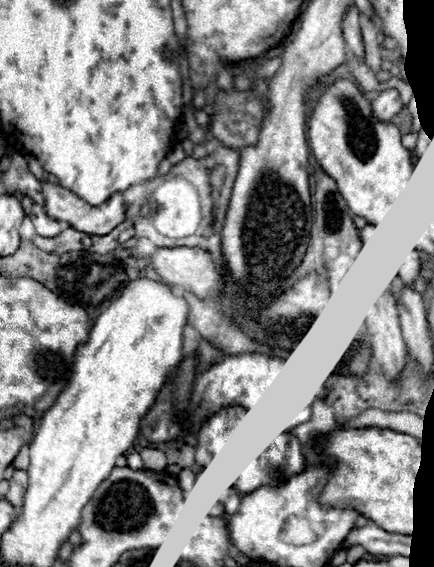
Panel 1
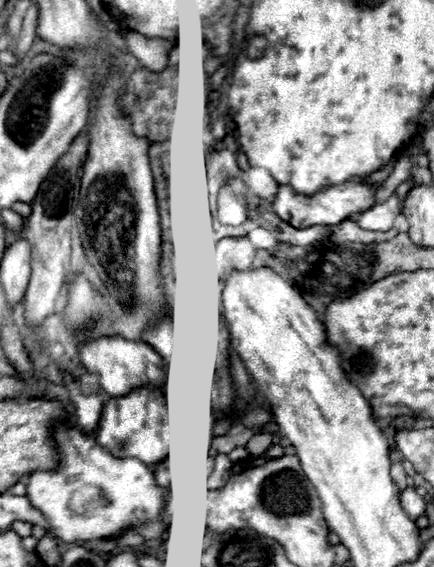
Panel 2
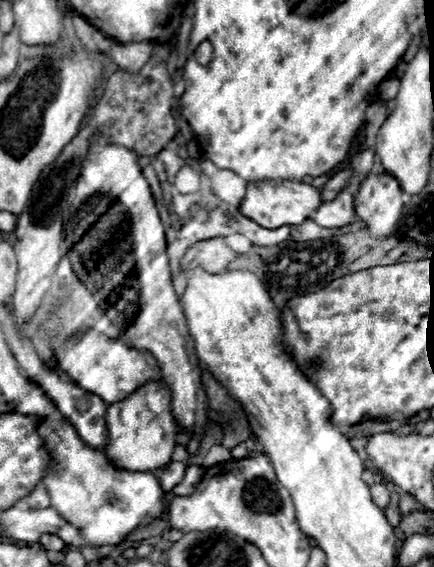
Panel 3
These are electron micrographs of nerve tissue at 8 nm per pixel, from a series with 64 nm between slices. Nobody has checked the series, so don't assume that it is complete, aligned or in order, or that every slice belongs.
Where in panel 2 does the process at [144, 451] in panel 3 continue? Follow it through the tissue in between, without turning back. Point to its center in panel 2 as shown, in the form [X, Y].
[140, 425]

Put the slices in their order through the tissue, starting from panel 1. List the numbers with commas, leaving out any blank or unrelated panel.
1, 2, 3

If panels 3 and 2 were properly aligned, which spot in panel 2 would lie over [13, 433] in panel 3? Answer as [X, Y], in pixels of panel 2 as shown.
[13, 420]

